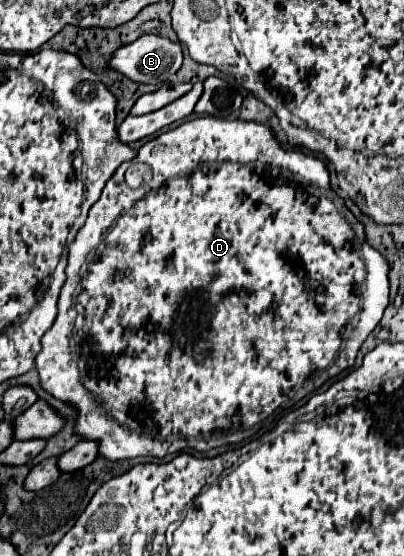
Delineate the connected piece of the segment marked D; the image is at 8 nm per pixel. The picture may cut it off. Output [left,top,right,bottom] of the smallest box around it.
[36,116,388,462]

